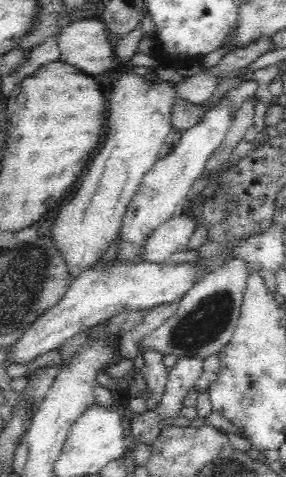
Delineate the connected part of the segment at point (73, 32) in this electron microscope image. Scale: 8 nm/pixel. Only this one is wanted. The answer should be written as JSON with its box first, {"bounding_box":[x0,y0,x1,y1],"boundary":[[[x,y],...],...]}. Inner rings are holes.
{"bounding_box":[58,17,115,77],"boundary":[[[94,17],[71,24],[58,40],[60,60],[93,77],[115,65],[113,46],[107,40],[104,25]]]}

